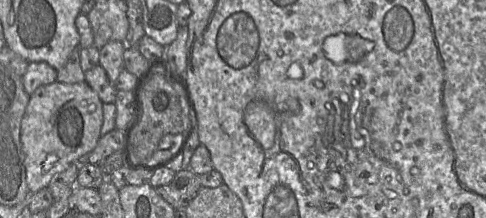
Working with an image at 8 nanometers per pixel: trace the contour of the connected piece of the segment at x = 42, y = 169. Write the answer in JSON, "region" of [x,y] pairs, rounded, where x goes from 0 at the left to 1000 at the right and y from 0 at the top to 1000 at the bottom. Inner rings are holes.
{"region":[[[113,372],[62,436],[43,564],[53,835],[62,885],[97,862],[113,803],[148,743],[173,729],[195,679],[212,569],[212,468],[175,376]]]}

